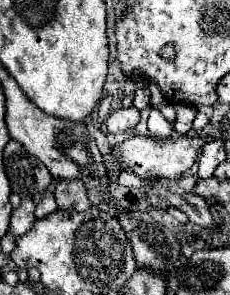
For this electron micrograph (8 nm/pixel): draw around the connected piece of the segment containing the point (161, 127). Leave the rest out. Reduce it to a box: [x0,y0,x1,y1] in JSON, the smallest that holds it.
[148,107,172,139]

